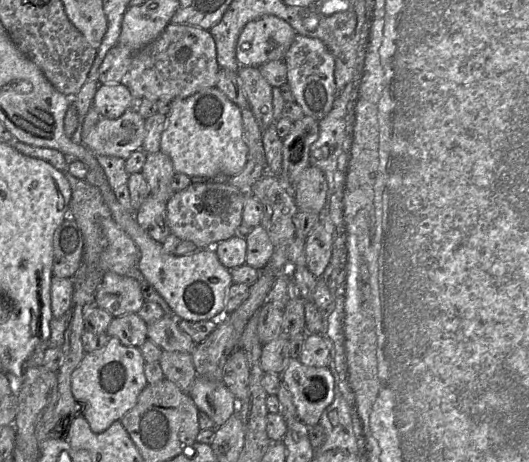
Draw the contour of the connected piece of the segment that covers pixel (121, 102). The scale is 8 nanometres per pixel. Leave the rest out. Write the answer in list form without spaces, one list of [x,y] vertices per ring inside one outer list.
[[[123,84],[99,85],[93,106],[101,117],[118,119],[134,105],[134,97]]]

